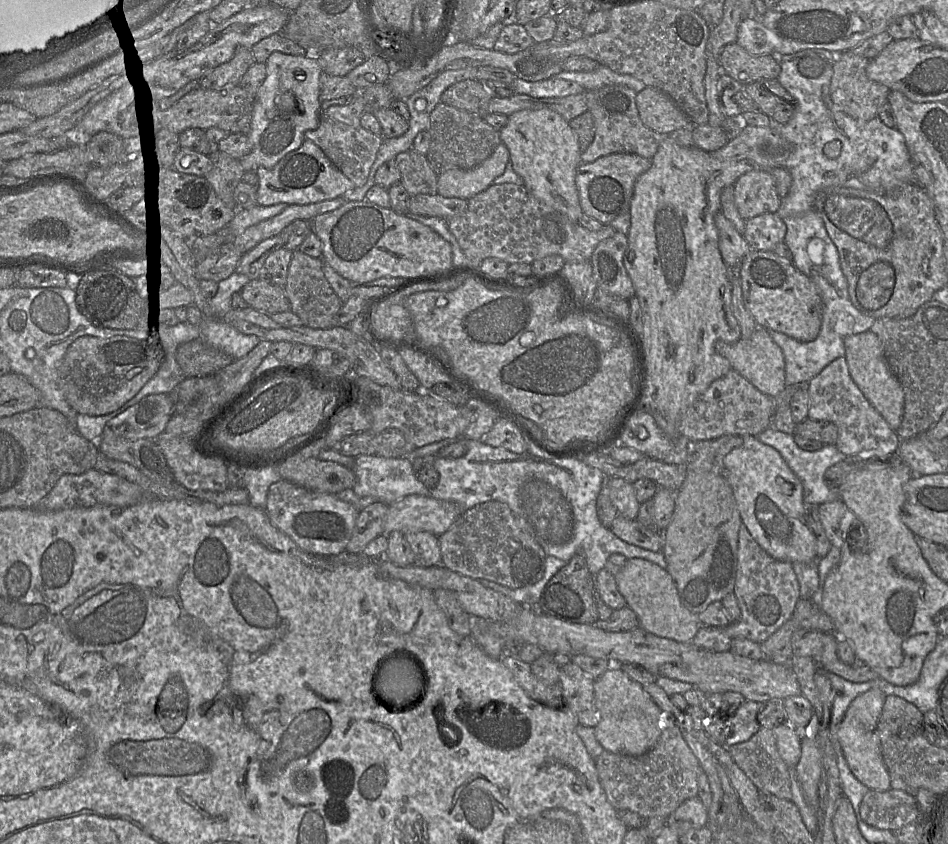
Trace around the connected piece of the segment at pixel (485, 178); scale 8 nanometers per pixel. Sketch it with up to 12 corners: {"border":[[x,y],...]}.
{"border":[[500,143],[480,165],[438,176],[438,194],[468,200],[505,171]]}

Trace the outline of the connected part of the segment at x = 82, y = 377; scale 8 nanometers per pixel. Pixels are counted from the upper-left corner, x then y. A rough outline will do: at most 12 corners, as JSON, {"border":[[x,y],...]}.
{"border":[[81,336],[60,363],[77,413],[109,414],[157,373],[161,347]]}

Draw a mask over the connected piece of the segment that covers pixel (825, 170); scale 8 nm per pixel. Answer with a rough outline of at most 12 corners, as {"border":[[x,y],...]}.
{"border":[[836,54],[777,56],[793,98],[770,170],[781,218],[823,189],[890,194],[915,183],[906,141],[833,103]]}

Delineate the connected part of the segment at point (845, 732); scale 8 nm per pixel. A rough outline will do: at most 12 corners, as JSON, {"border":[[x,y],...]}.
{"border":[[878,688],[851,702],[838,740],[852,774],[875,791],[891,789],[878,721]]}

